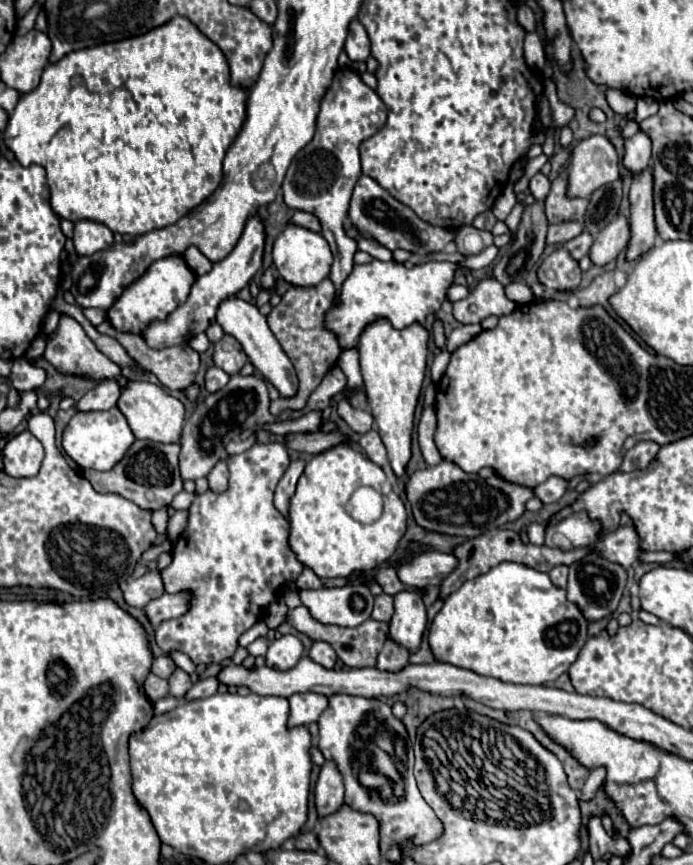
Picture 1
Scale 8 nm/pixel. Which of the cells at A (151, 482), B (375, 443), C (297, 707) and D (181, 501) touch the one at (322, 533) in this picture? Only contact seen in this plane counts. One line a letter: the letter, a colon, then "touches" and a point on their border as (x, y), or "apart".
A: apart
B: touches (367, 456)
C: apart
D: apart

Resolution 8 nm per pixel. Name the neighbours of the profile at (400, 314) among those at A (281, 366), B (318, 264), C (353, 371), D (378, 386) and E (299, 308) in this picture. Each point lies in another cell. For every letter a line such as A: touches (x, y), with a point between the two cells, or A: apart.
A: apart
B: apart
C: touches (348, 346)
D: touches (390, 326)
E: touches (330, 329)

